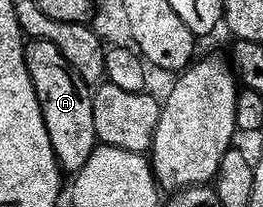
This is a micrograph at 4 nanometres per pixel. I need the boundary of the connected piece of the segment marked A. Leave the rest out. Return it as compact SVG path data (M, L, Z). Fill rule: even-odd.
M27 39L23 47L23 65L37 93L41 117L45 121L55 159L64 172L79 171L97 144L93 129L92 88L76 73L73 65L65 61L61 49L57 49L53 41Z

